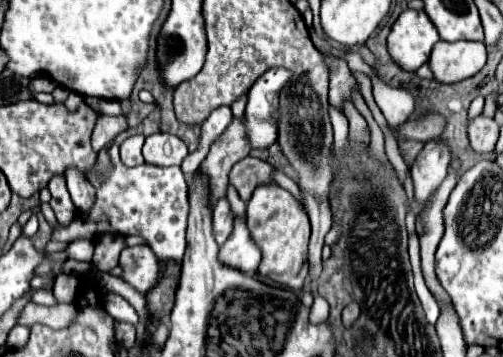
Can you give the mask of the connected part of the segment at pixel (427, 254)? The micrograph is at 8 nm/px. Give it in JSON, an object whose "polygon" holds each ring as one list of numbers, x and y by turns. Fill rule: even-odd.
{"polygon":[[451,161,449,173,443,179,443,185,439,185,439,191,435,191,435,197,431,197,431,205,427,205,427,213,423,213,423,237,419,239,421,245,421,271,425,277,425,285,431,293,439,293,443,301,451,301,447,291,439,285,439,279,435,275,435,251,443,237,443,207,447,203,447,197,451,189,457,183,459,173,459,161]]}

